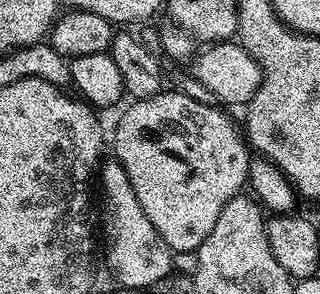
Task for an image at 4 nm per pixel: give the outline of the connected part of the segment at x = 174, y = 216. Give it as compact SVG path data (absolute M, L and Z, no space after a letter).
M162 91L149 98L134 100L131 105L133 106L122 115L121 122L118 123L113 137L111 133L111 149L117 152L114 153L115 159L127 171L127 177L131 179L131 185L135 187L135 197L139 199L139 207L143 207L143 215L147 215L147 219L151 219L155 231L159 231L159 235L168 243L170 250L173 253L197 252L197 249L203 243L203 239L207 239L207 235L211 235L211 227L215 227L215 222L219 219L219 211L223 211L223 207L227 207L227 203L231 203L231 199L238 196L246 188L251 160L250 146L247 144L242 130L238 126L237 129L233 126L232 119L227 114L220 113L220 111L225 111L222 111L217 105L203 103L196 96L188 97L185 93Z

